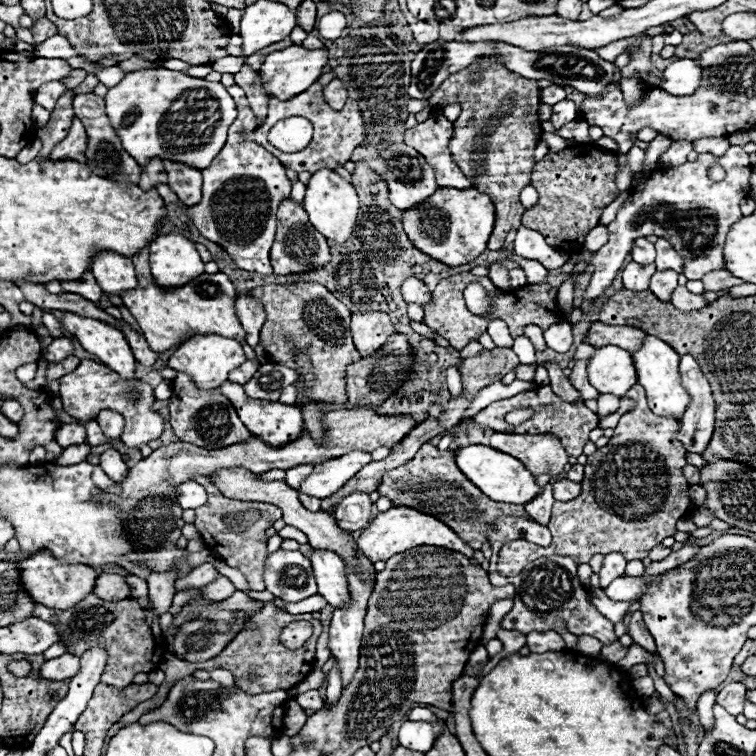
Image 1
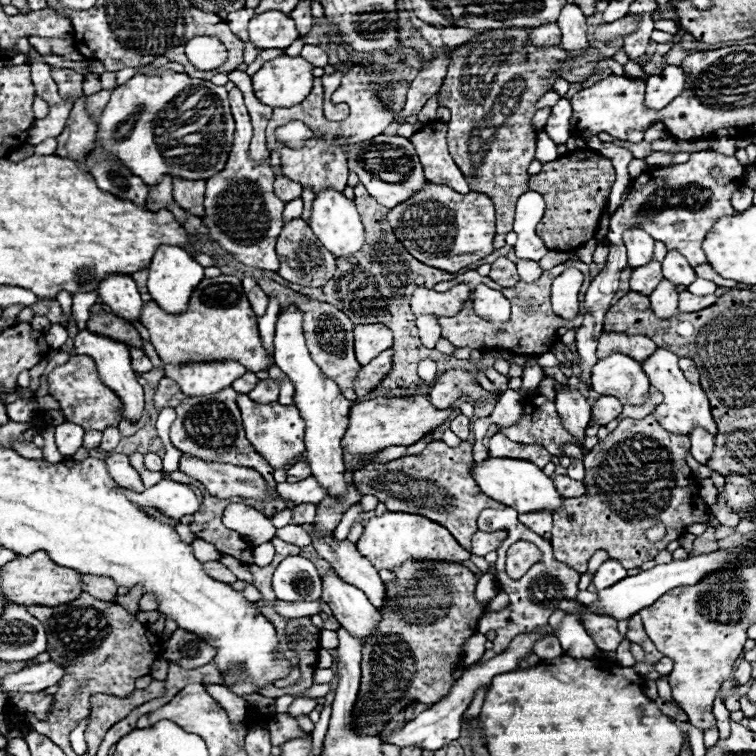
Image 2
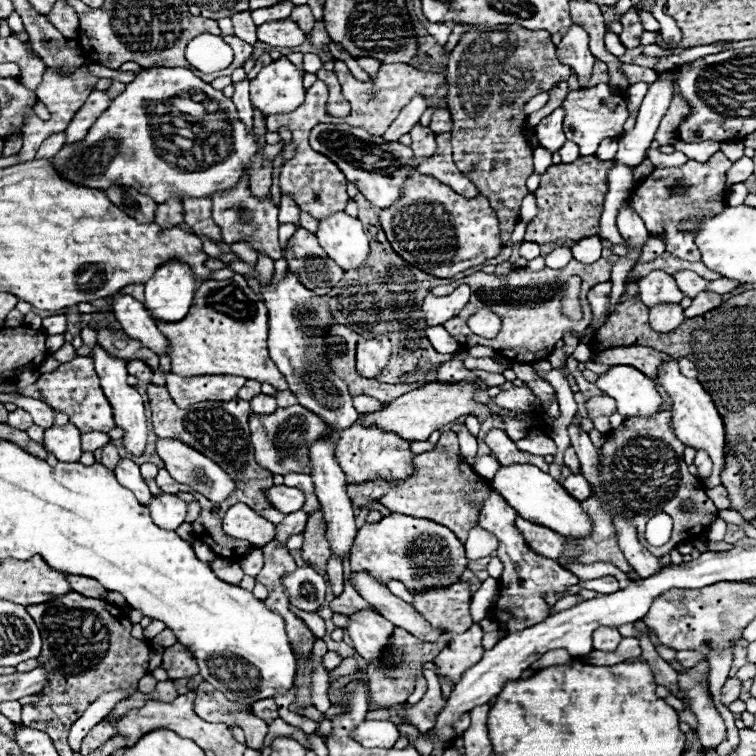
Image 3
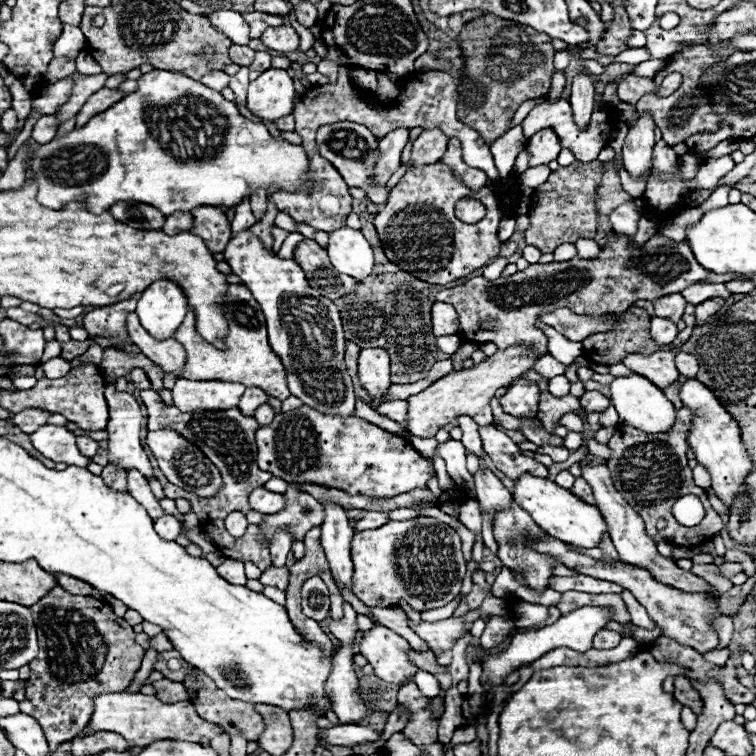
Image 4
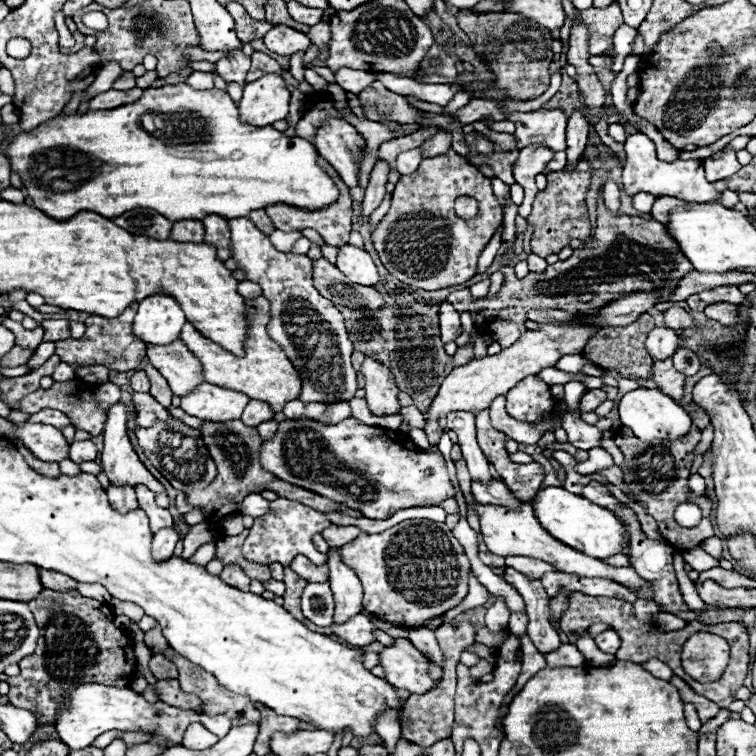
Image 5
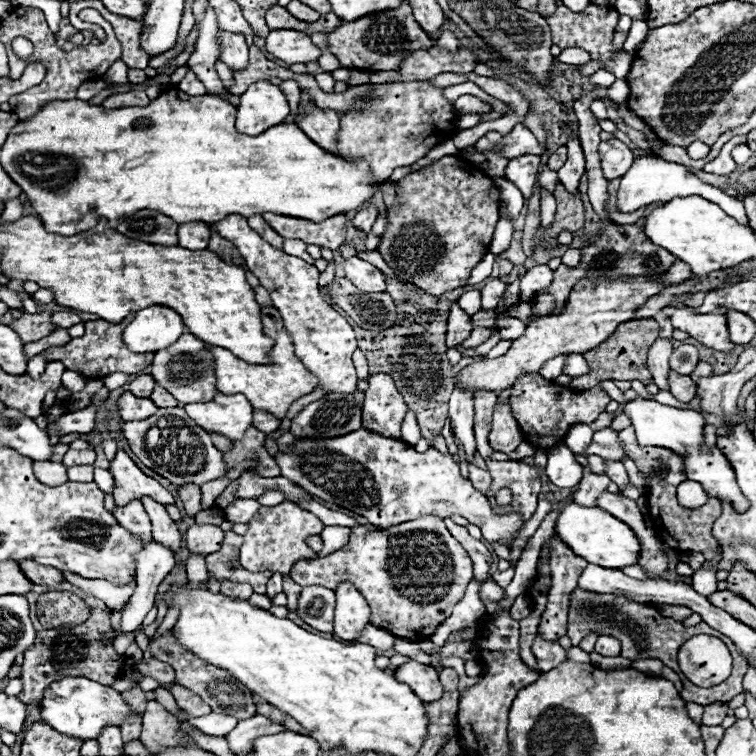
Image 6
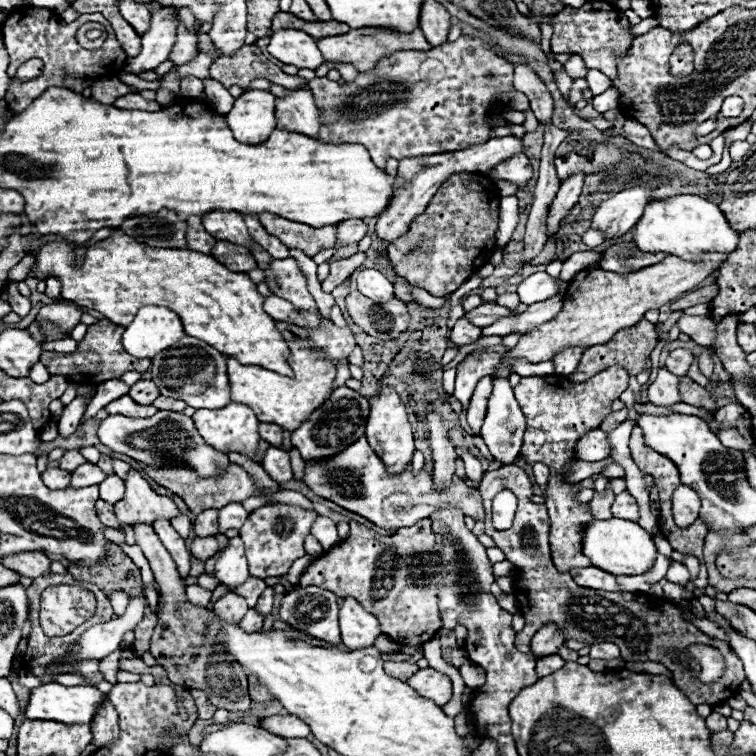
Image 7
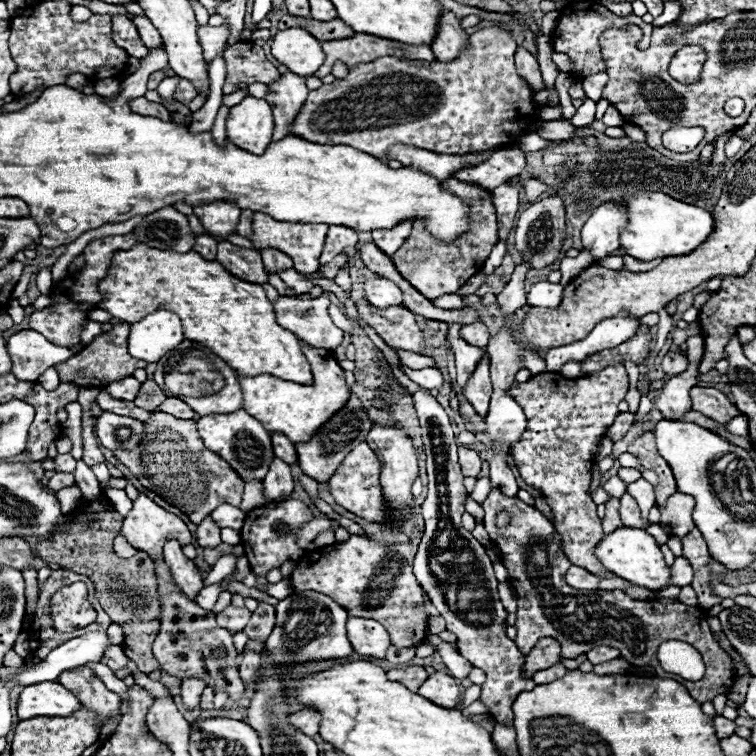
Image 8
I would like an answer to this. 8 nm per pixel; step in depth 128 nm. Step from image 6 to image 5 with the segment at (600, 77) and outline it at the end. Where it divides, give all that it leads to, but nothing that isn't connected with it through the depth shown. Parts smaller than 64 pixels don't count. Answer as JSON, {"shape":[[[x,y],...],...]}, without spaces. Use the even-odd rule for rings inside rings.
{"shape":[[[620,26],[614,34],[614,64],[612,64],[612,72],[620,72],[620,62],[624,62],[624,58],[628,54],[632,54],[634,48],[634,40],[636,40],[636,30],[630,26]]]}

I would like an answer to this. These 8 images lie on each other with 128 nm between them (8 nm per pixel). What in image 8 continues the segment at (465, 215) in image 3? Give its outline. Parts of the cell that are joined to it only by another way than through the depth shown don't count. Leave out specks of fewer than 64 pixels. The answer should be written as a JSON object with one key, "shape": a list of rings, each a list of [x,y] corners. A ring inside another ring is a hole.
{"shape":[[[448,178],[446,182],[442,182],[442,188],[448,190],[450,194],[458,196],[468,206],[470,230],[464,232],[460,238],[446,244],[446,242],[434,238],[426,230],[424,220],[416,220],[412,234],[406,238],[406,242],[400,246],[400,250],[396,250],[396,254],[392,256],[392,262],[396,264],[398,272],[428,300],[436,300],[438,296],[458,292],[468,282],[468,278],[472,278],[474,274],[480,272],[492,246],[498,242],[496,208],[492,204],[490,190],[484,190],[482,186],[476,186],[470,182],[460,182],[456,178]]]}

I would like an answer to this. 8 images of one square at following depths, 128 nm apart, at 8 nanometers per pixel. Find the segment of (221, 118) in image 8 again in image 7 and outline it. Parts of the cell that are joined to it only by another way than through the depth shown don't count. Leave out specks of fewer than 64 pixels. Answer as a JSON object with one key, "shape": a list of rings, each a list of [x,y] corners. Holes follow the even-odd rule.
{"shape":[[[206,78],[202,82],[204,82],[204,92],[206,92],[206,102],[214,110],[218,110],[220,114],[226,114],[232,108],[232,104],[234,104],[232,94],[214,78]]]}

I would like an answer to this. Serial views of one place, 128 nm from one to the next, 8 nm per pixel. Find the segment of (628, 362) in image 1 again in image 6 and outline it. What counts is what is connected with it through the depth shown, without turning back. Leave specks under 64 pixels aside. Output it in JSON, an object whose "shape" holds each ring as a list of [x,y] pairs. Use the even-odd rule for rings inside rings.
{"shape":[[[634,398],[622,406],[622,412],[630,418],[640,446],[662,446],[668,450],[678,452],[686,460],[686,476],[690,480],[696,480],[702,484],[708,496],[714,496],[718,500],[728,500],[736,506],[736,510],[746,510],[748,500],[742,496],[736,476],[724,454],[720,454],[718,448],[708,452],[704,444],[704,418],[696,410],[682,410],[674,406],[660,404],[656,400],[644,400],[644,398]]]}

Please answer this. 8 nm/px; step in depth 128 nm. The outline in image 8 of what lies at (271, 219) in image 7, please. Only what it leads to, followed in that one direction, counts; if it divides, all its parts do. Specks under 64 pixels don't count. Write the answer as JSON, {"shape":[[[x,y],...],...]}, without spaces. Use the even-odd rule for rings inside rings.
{"shape":[[[254,212],[252,228],[254,228],[254,236],[250,240],[254,242],[254,248],[256,250],[262,250],[266,246],[272,246],[276,250],[282,250],[284,254],[288,254],[294,260],[294,268],[298,272],[302,272],[302,274],[314,274],[320,268],[318,258],[320,258],[320,252],[322,252],[322,246],[324,246],[324,240],[326,240],[326,232],[328,232],[328,226],[326,224],[312,226],[312,224],[280,222],[280,220],[274,220],[268,214]]]}

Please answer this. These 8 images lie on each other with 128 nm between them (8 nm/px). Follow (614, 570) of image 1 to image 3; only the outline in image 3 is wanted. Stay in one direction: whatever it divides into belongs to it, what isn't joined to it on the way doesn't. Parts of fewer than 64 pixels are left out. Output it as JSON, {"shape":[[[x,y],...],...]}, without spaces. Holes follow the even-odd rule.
{"shape":[[[602,576],[602,578],[586,580],[586,582],[580,582],[580,584],[582,584],[582,588],[596,590],[598,594],[610,594],[610,592],[614,592],[614,590],[620,588],[620,582],[614,576]]]}

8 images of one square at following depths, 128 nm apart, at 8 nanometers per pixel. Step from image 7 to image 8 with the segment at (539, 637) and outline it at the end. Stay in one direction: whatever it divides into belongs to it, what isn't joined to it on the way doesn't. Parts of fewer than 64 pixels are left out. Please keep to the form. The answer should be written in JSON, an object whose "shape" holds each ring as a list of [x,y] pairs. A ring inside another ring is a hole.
{"shape":[[[540,638],[532,652],[526,656],[524,664],[524,674],[532,676],[536,670],[544,670],[554,666],[560,660],[560,644],[556,638]]]}

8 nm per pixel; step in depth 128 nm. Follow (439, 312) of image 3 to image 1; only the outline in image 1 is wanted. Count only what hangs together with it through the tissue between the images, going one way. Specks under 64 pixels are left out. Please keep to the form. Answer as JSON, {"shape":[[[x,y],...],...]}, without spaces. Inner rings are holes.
{"shape":[[[410,276],[410,278],[404,280],[404,284],[402,284],[402,296],[404,296],[404,300],[408,304],[414,302],[414,304],[424,306],[424,304],[430,302],[430,290],[426,288],[426,284],[422,280],[418,280],[414,276]]]}

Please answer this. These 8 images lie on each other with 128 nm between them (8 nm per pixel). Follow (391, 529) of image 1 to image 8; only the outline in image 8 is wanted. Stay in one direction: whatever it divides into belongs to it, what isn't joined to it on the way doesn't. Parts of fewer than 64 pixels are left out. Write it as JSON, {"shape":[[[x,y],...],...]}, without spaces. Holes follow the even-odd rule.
{"shape":[[[414,526],[410,532],[410,538],[406,544],[394,542],[394,544],[384,544],[378,540],[364,536],[350,536],[342,544],[332,544],[324,546],[318,550],[310,550],[306,556],[302,556],[296,562],[296,570],[290,576],[294,592],[304,592],[304,590],[316,590],[322,594],[328,594],[334,598],[344,610],[348,610],[350,616],[360,616],[360,618],[376,618],[390,634],[390,640],[398,648],[410,648],[410,646],[420,646],[428,634],[428,612],[424,604],[424,590],[416,582],[416,576],[412,572],[412,562],[418,550],[422,538],[422,528]]]}

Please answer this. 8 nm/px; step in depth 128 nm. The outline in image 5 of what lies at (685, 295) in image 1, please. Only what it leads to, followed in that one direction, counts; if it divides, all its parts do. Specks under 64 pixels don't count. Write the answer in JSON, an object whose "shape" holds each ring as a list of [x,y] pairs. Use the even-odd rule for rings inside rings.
{"shape":[[[718,302],[716,306],[706,306],[704,308],[704,316],[722,322],[724,326],[734,326],[740,324],[740,316],[738,316],[738,308],[736,306],[728,306],[726,302]]]}

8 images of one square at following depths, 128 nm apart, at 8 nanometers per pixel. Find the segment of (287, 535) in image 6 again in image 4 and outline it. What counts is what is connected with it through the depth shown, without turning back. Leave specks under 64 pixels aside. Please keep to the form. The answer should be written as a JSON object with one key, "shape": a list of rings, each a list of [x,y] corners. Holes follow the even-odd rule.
{"shape":[[[288,484],[288,490],[286,490],[288,506],[276,514],[270,514],[264,522],[260,522],[266,542],[270,542],[270,538],[278,528],[292,530],[294,540],[302,540],[310,528],[320,526],[324,522],[322,504],[310,494],[296,490],[296,486],[298,484]],[[320,574],[320,578],[324,578],[324,582],[326,582],[328,588],[330,588],[330,598],[332,598],[330,616],[332,616],[332,620],[342,620],[342,596],[340,596],[340,592],[338,592],[332,576],[330,576],[330,574]]]}

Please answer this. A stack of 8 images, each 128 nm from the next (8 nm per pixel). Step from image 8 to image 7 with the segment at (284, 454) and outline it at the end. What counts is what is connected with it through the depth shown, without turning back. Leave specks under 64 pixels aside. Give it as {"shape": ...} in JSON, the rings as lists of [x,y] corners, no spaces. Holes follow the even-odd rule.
{"shape":[[[260,422],[258,426],[258,434],[262,440],[270,442],[270,446],[282,446],[282,428],[278,424],[270,424],[270,422]]]}

